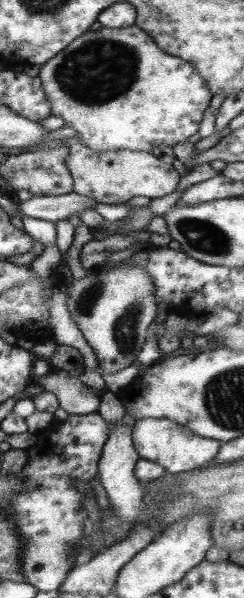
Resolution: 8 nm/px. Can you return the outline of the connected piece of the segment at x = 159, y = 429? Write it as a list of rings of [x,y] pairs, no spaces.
[[[144,418],[135,420],[131,428],[132,445],[140,458],[157,463],[166,475],[198,469],[213,461],[220,441],[194,435],[187,427],[166,419]]]

